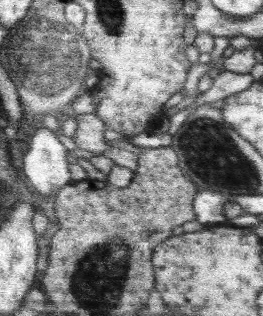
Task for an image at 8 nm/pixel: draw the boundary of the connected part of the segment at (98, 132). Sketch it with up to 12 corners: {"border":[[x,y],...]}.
{"border":[[95,113],[77,120],[72,139],[79,150],[100,156],[115,145],[106,142],[107,127]]}

